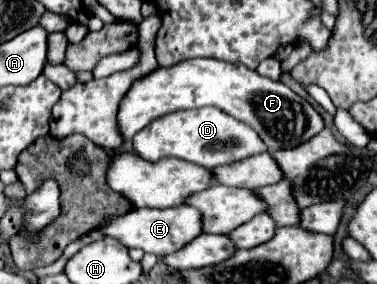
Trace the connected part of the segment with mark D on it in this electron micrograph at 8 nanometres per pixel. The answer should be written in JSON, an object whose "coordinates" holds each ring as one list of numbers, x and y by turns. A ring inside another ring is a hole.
{"coordinates":[[202,107,202,109,162,115,154,119,148,127,144,127,140,133,136,133,132,141,136,153,146,161,178,157,178,159,204,165,208,169,234,163,266,151,266,145,260,141,256,131,252,131,252,127,244,125,242,121,236,121,234,117,228,117,228,113,216,107]]}

